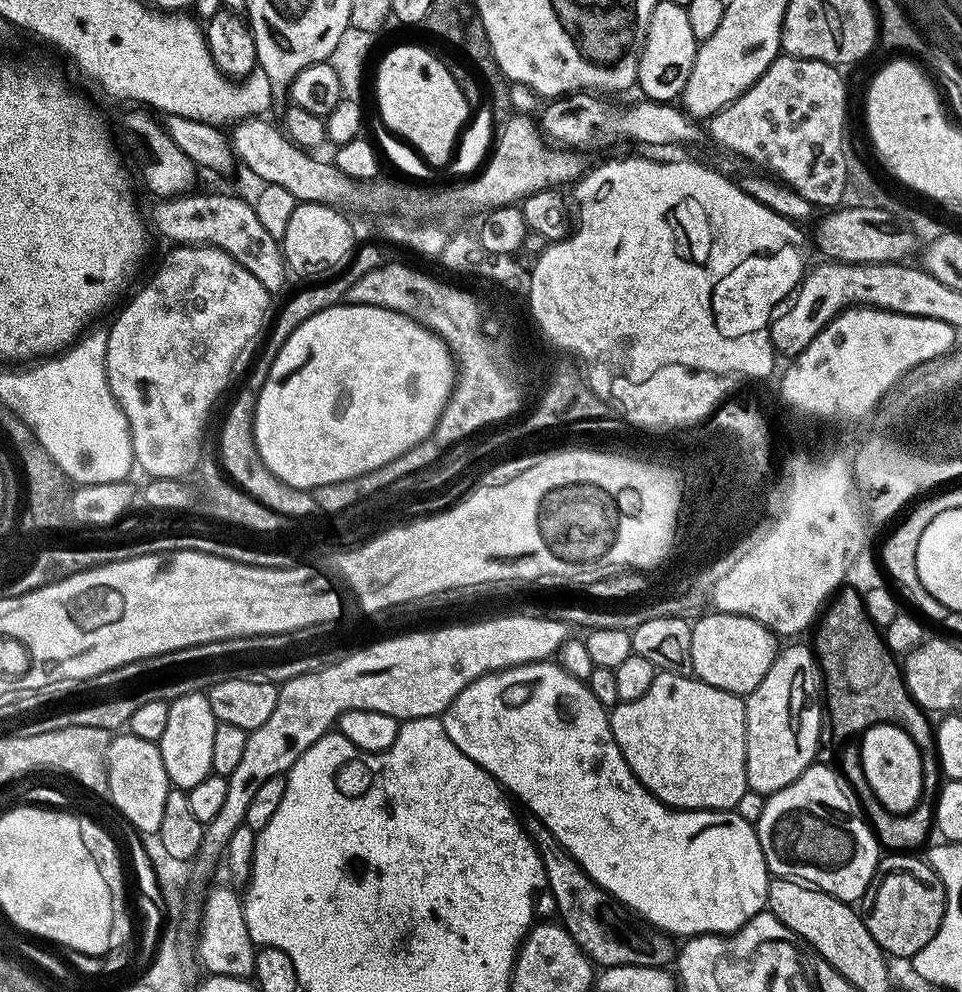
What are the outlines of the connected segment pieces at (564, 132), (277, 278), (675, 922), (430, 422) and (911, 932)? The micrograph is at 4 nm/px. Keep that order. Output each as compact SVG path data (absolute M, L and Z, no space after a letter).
M581 90L578 92L569 92L567 96L557 96L551 102L545 103L548 104L544 108L544 113L541 116L538 116L538 127L543 133L545 137L553 145L559 146L561 148L566 148L569 150L585 150L584 148L596 148L599 144L608 144L614 140L633 140L636 144L649 144L652 148L664 148L667 144L704 144L709 143L710 137L708 134L707 127L697 117L688 115L687 112L684 111L683 107L677 106L675 103L672 102L665 102L662 100L650 100L647 98L640 98L640 101L637 104L628 104L625 108L619 108L616 104L603 104L591 91L588 90Z
M196 194L160 198L154 202L150 208L152 222L164 237L172 240L171 243L220 248L258 278L269 295L276 296L283 288L288 268L283 261L281 245L260 223L248 200L230 194Z
M537 661L535 664L513 665L498 672L490 672L480 676L463 688L448 704L440 718L440 725L448 736L452 747L457 748L466 758L474 761L496 780L501 788L507 790L513 797L517 796L529 809L531 815L537 816L543 822L553 838L564 847L580 864L595 884L604 888L613 900L619 902L629 913L637 917L644 916L643 923L651 926L673 938L689 938L698 935L731 934L750 918L765 911L768 903L768 885L770 873L766 866L766 858L762 854L762 846L758 842L758 834L754 825L746 822L735 810L709 812L707 810L677 810L653 796L640 780L632 773L630 766L622 758L618 746L612 743L612 725L607 709L598 702L589 685L584 685L579 677L572 675L561 665L549 661Z
M347 302L319 309L313 316L306 318L306 322L302 322L302 326L298 326L292 331L290 338L286 338L282 350L278 350L278 354L270 366L266 382L258 394L256 415L252 418L256 449L266 467L282 482L295 488L317 490L330 483L356 479L360 475L367 475L369 472L377 471L386 466L387 463L394 462L400 455L406 454L416 445L427 441L435 433L436 424L439 422L448 399L451 398L456 381L457 364L444 341L430 329L423 328L402 313L374 305L358 305Z
M884 854L874 878L858 901L858 911L866 930L885 956L911 961L938 934L944 917L944 883L927 859L916 854Z

